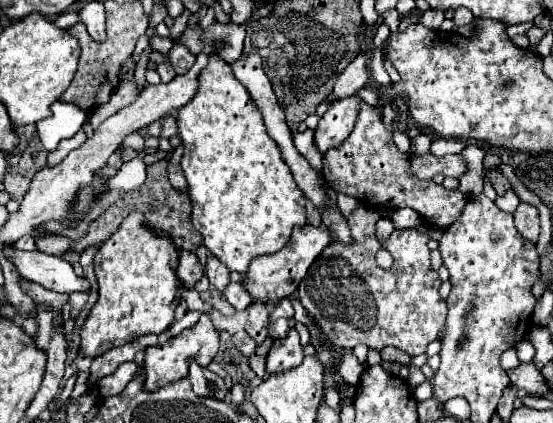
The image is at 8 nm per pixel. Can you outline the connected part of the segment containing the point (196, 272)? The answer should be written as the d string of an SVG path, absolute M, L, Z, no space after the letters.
M180 250L180 266L176 274L182 280L184 288L194 288L194 284L204 276L204 268L198 262L198 256L194 252Z

